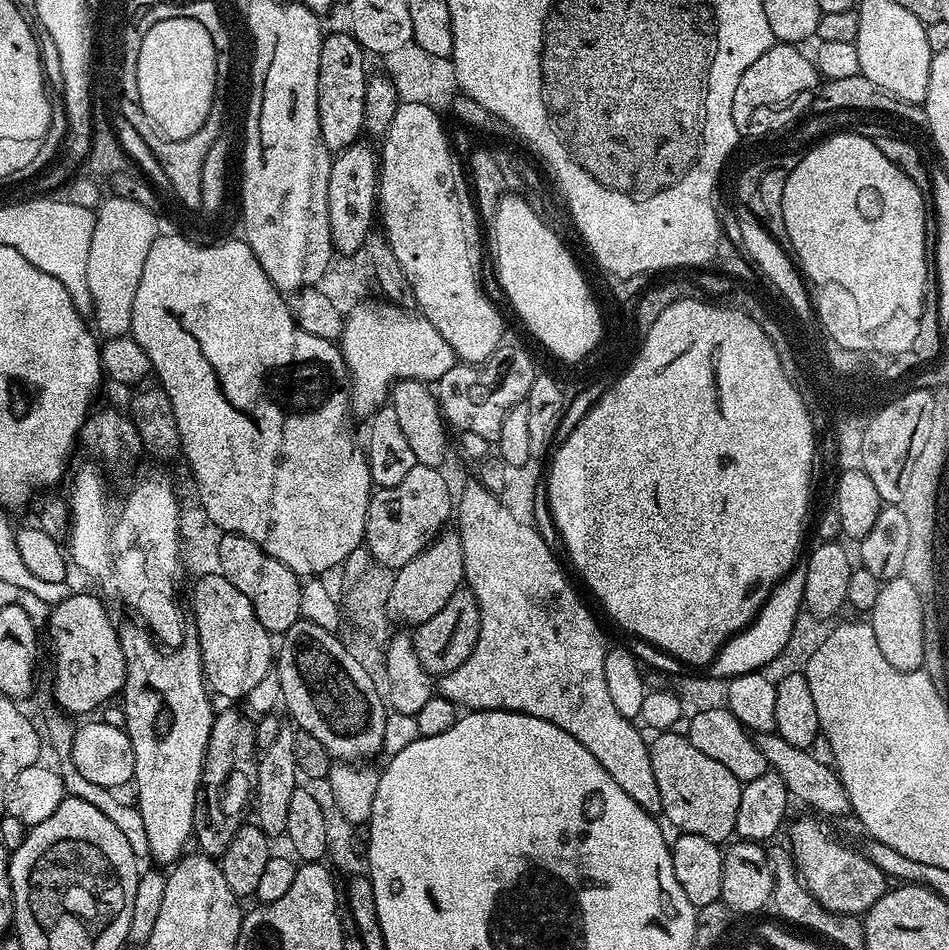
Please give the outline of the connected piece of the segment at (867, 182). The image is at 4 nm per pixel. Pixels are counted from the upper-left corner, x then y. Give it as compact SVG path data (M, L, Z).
M844 130L839 134L821 139L811 145L805 151L808 153L793 168L790 168L786 178L786 190L782 194L782 218L786 222L786 234L792 243L791 251L798 264L808 264L806 271L820 274L821 279L840 279L840 284L852 288L851 293L873 316L873 320L883 318L885 314L892 313L895 308L905 308L907 312L916 312L916 308L924 308L924 291L926 290L926 218L929 215L924 209L926 198L918 190L918 186L914 186L914 182L910 182L910 178L906 178L906 174L902 174L902 170L898 170L898 166L894 166L894 162L890 162L886 154L882 154L882 150L878 150L876 141L871 135L869 137L855 136L854 133L855 131L852 130Z

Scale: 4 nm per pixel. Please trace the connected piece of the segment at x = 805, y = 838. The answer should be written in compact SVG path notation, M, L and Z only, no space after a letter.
M812 814L804 815L808 816L800 816L792 825L787 825L787 843L790 845L790 855L796 863L796 870L807 886L808 893L831 912L841 912L843 916L867 914L874 902L878 902L878 898L882 898L888 891L889 877L882 870L878 870L878 866L874 866L874 862L870 862L870 858L859 847L851 848L846 841L839 840L835 830L828 825L831 823Z

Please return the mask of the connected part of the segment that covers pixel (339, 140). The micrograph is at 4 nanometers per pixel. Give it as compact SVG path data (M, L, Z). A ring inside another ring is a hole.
M351 31L331 32L322 42L322 62L318 74L318 126L329 153L346 150L365 135L366 86L370 71L364 65L366 53Z

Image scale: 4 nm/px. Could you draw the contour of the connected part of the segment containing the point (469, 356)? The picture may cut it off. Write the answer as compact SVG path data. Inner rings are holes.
M401 103L394 114L394 122L390 122L390 130L382 137L382 144L378 152L378 216L384 219L382 231L388 237L390 250L394 250L394 258L402 262L402 270L406 270L406 278L410 278L410 286L416 295L416 303L419 311L432 323L434 330L450 342L452 349L456 351L457 361L465 364L481 364L490 354L494 354L496 349L501 347L504 336L504 320L500 317L500 312L488 301L488 296L484 293L484 288L480 285L480 228L478 223L477 207L474 203L473 193L470 191L469 181L465 173L460 173L460 168L456 165L458 156L453 151L449 133L444 133L444 124L440 121L441 113L430 106Z

